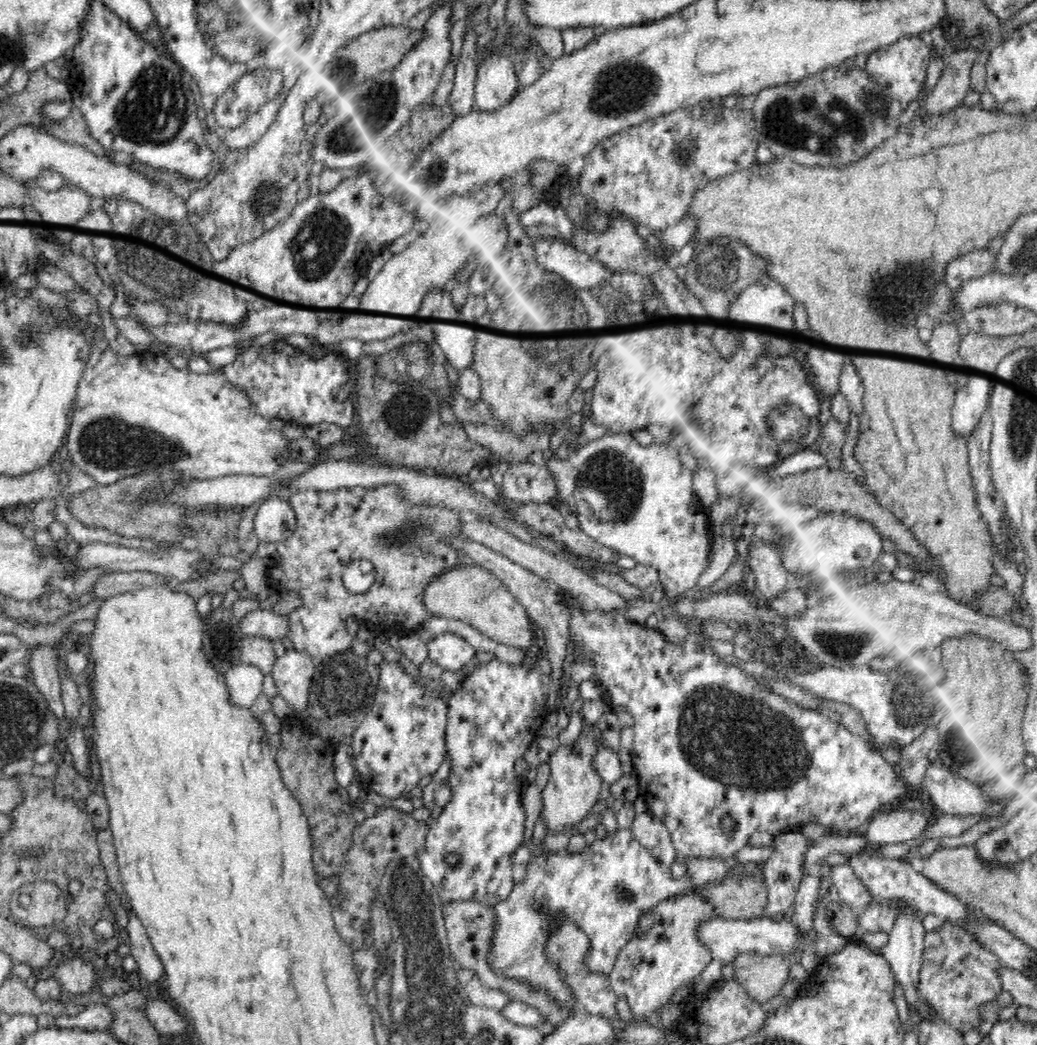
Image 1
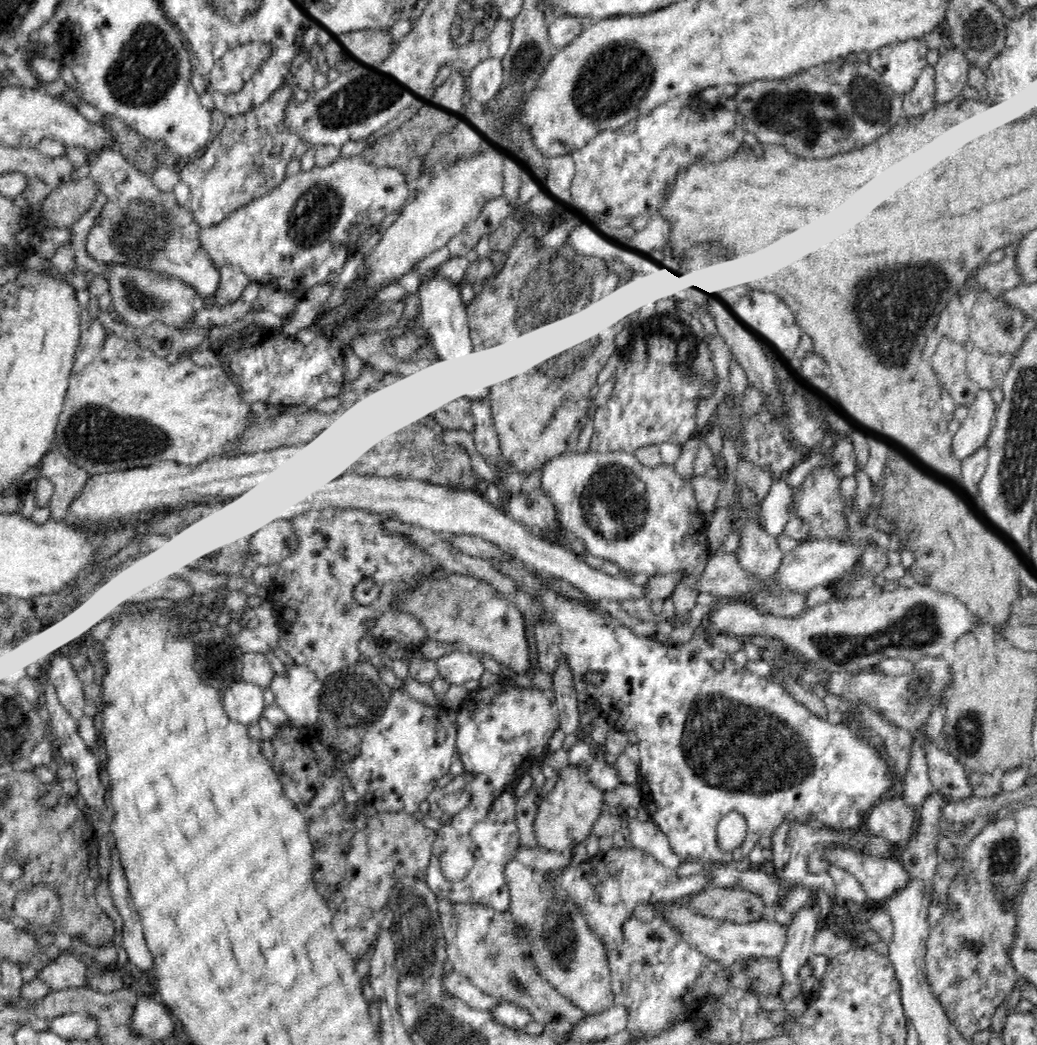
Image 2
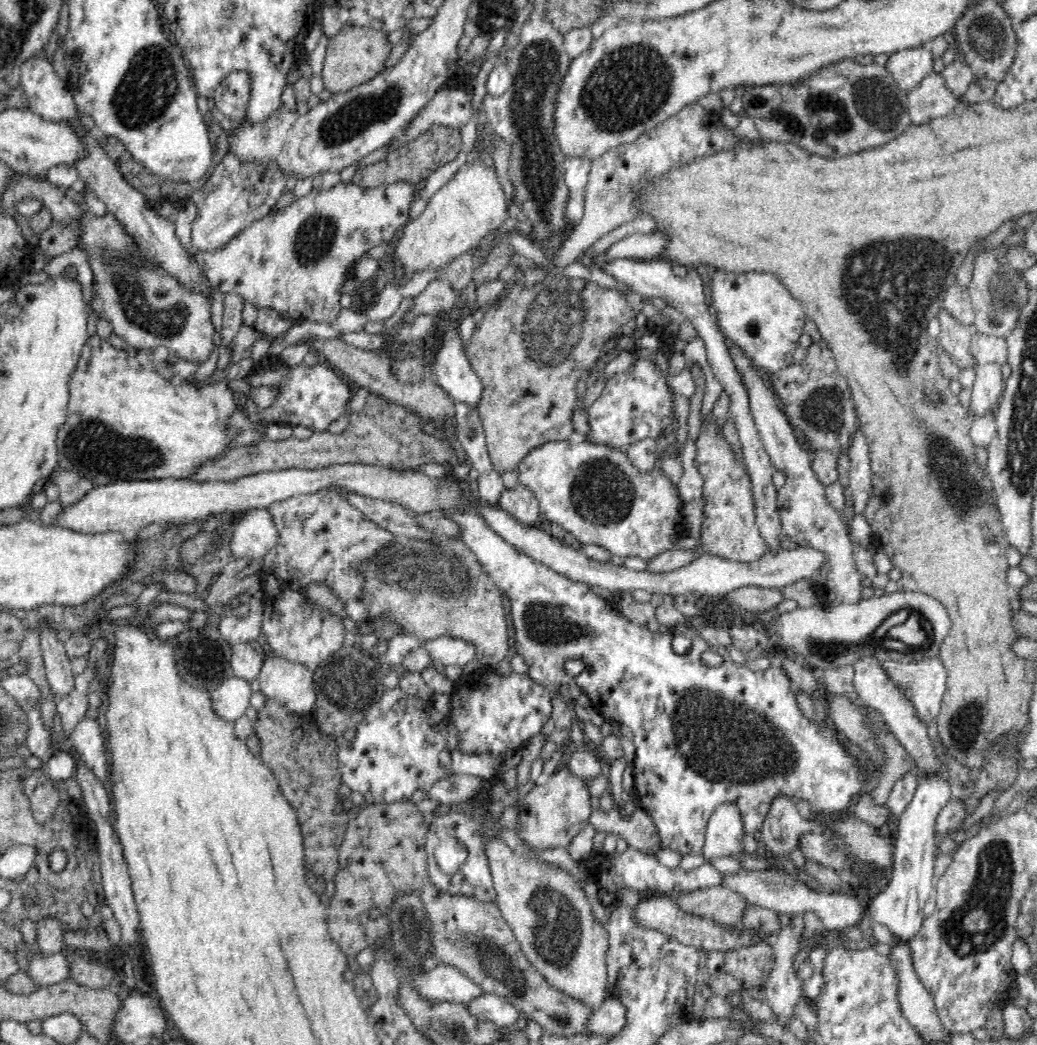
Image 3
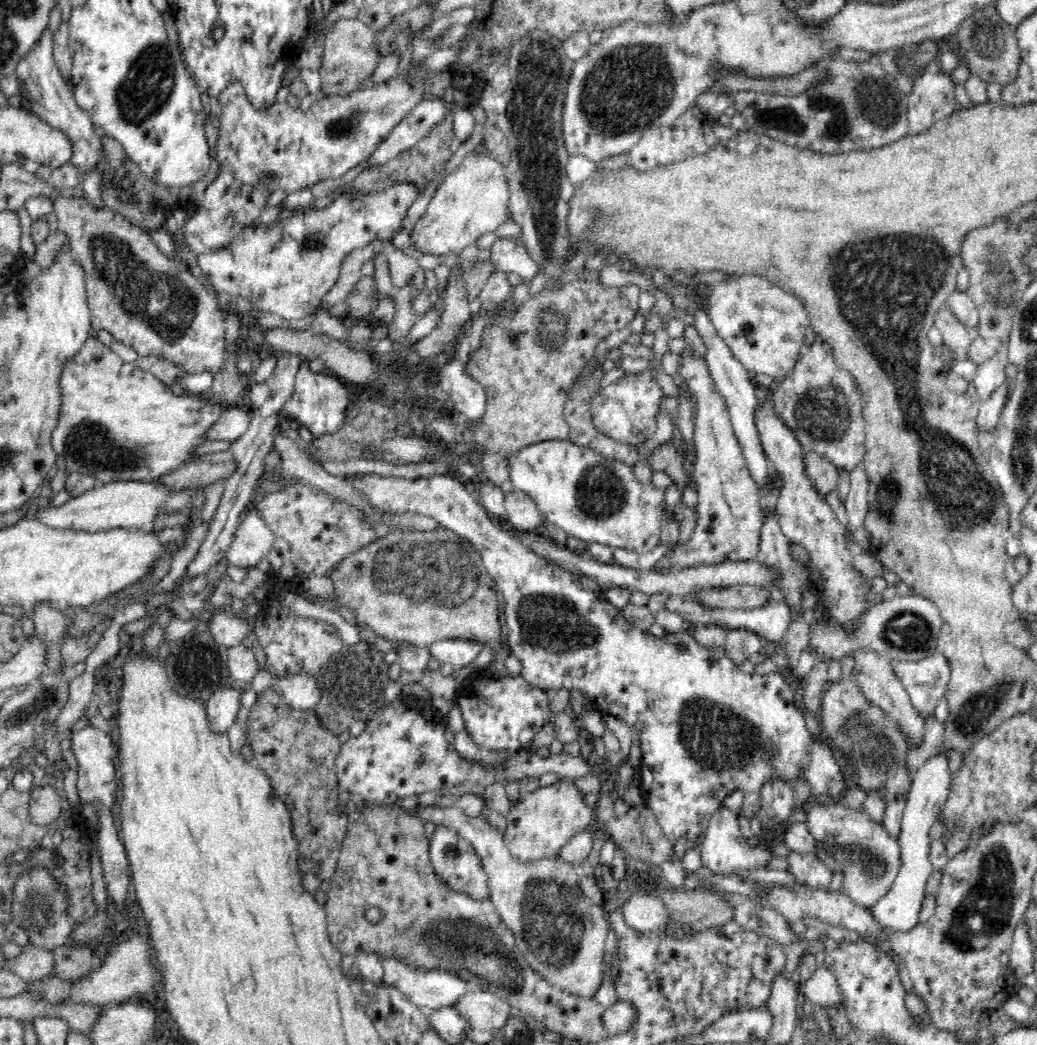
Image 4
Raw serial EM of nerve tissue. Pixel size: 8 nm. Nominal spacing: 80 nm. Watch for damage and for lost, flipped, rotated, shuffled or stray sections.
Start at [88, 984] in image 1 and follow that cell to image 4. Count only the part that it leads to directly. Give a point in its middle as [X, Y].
[36, 964]

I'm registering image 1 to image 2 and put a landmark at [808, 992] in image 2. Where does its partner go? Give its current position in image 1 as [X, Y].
[807, 992]

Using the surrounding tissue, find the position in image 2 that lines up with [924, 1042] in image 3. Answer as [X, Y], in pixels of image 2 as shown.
[930, 1044]

